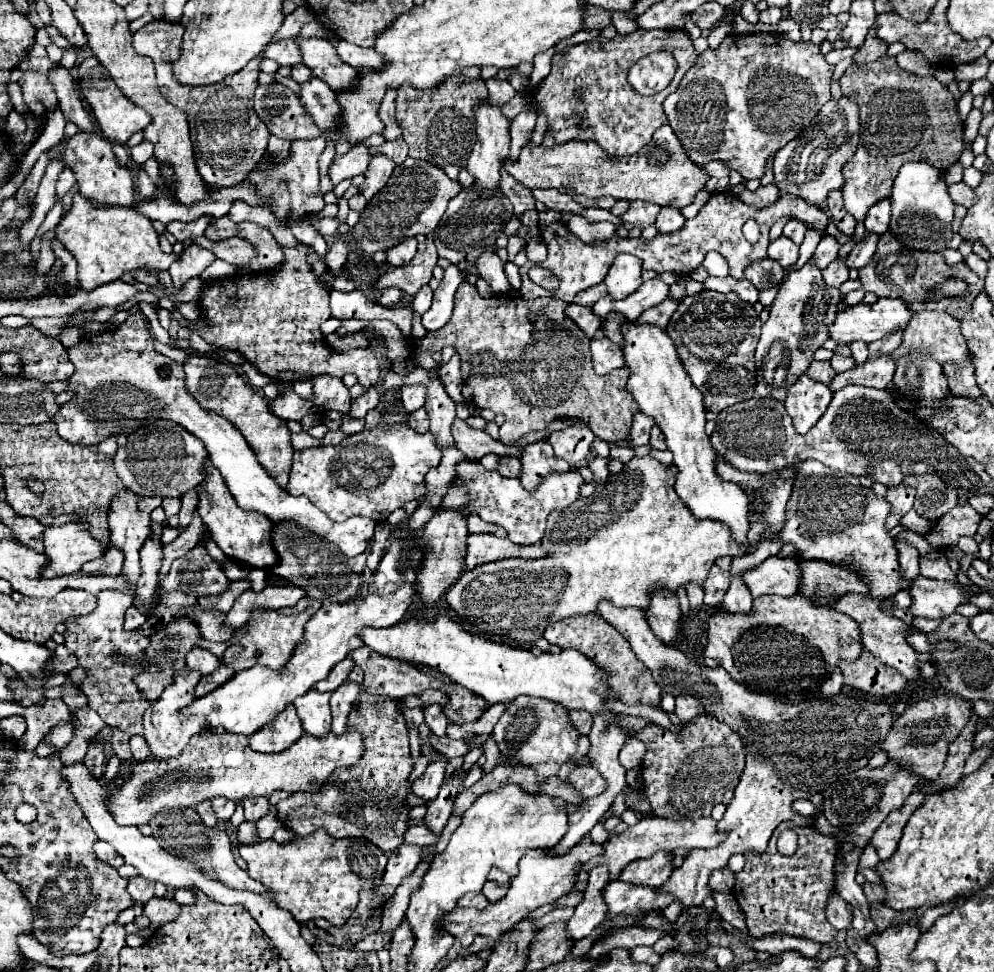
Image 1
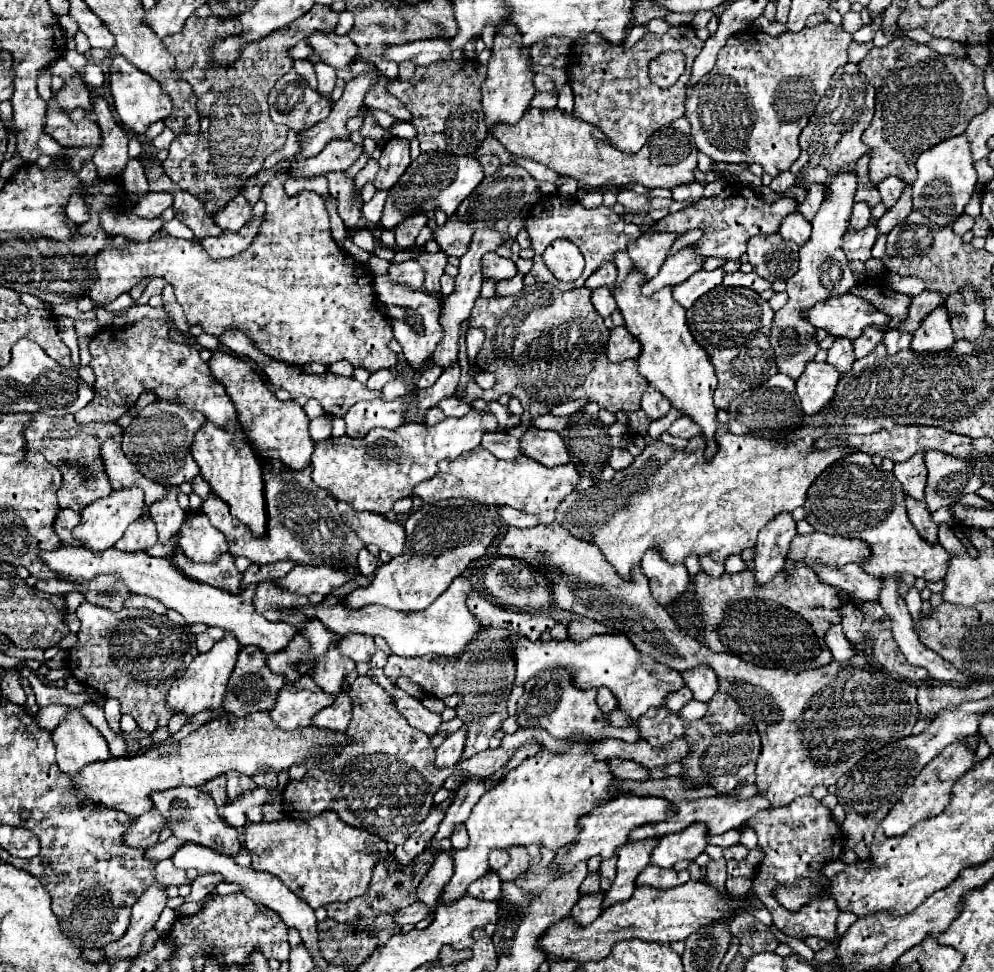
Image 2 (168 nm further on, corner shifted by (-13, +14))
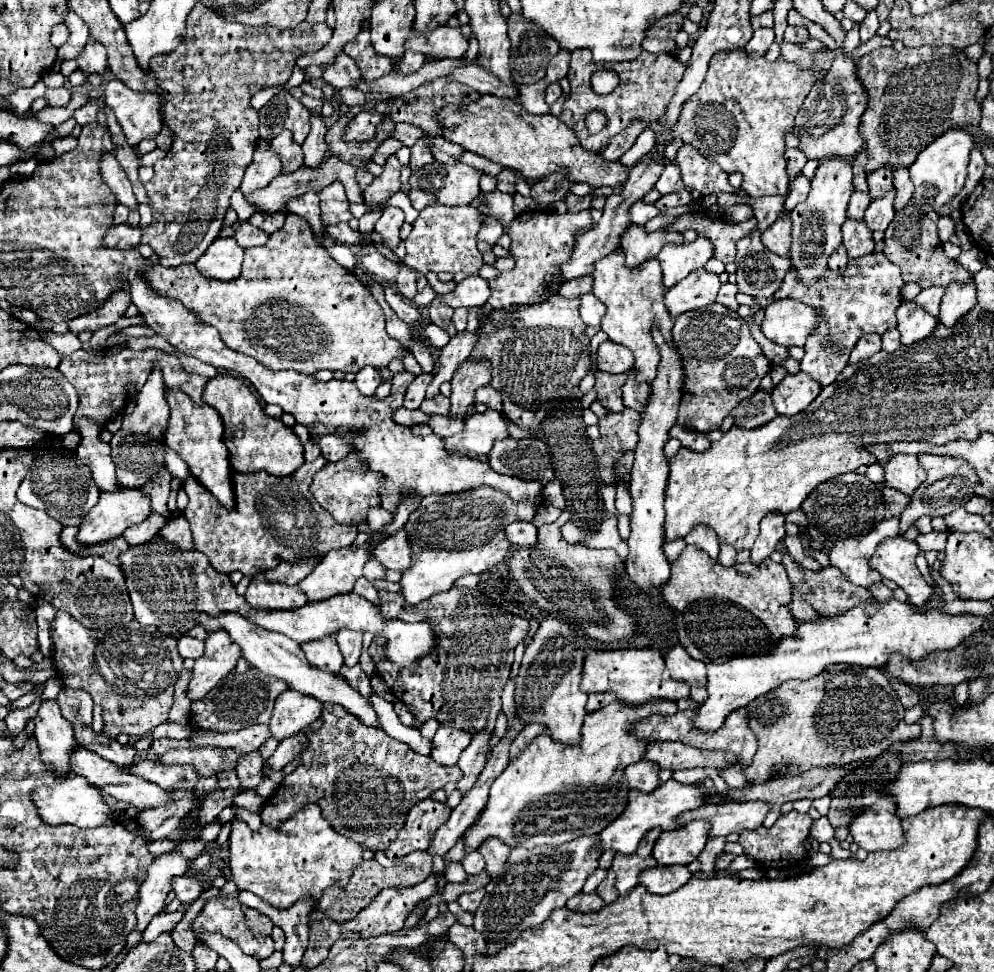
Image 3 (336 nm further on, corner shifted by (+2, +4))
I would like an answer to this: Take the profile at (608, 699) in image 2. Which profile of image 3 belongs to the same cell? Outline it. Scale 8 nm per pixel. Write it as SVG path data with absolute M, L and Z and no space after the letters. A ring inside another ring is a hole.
M604 692L604 694L590 694L588 696L588 704L586 704L586 710L592 712L592 710L598 710L598 708L604 708L608 706L610 702L614 702L616 696L612 692Z

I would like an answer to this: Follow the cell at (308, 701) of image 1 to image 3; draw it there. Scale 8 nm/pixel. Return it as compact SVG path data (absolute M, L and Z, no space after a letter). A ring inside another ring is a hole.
M332 634L332 638L320 638L320 642L304 642L302 650L304 650L306 658L320 670L328 670L328 672L338 674L338 670L344 664L342 654L336 646L334 634Z

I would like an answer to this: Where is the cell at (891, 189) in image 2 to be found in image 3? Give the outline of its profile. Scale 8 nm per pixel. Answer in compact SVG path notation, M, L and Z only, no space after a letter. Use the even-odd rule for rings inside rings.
M882 166L880 170L874 170L868 174L868 186L870 186L870 198L884 196L888 190L892 190L892 168Z

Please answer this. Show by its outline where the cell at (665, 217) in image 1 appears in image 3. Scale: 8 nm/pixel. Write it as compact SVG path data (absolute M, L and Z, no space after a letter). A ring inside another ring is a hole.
M668 162L666 168L664 168L664 172L662 172L662 176L660 176L660 180L656 182L656 190L658 190L662 196L666 196L666 194L670 194L670 192L678 192L682 186L684 186L684 184L682 184L680 168L678 168L676 164Z

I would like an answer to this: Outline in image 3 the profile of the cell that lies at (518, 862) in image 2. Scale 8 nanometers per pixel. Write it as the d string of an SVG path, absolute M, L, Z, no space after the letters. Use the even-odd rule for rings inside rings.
M490 838L488 842L484 842L484 846L480 846L478 852L486 860L486 872L494 878L494 876L498 876L502 872L504 862L506 862L506 858L510 854L510 848L504 846L504 842L496 842L496 838Z

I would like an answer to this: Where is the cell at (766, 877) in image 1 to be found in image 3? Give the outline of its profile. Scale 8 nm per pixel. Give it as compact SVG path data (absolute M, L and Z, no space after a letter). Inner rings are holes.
M792 810L786 816L780 816L778 822L772 828L754 828L754 830L744 830L740 834L740 844L744 848L744 852L748 856L752 856L762 868L782 868L784 864L788 864L788 860L802 860L808 856L804 842L810 834L810 826L812 826L812 818L808 814L800 814L796 810Z

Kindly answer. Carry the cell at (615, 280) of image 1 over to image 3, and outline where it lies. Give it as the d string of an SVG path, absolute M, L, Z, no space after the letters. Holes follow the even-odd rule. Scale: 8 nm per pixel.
M632 224L624 236L622 236L622 248L626 252L626 266L634 268L638 264L642 264L648 258L654 258L662 246L666 244L682 244L684 238L680 232L668 232L666 228L660 228L656 232L646 232L644 226Z

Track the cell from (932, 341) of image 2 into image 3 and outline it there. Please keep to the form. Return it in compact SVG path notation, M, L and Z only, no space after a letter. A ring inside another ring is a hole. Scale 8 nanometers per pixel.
M902 302L896 310L898 316L898 330L902 334L902 344L910 346L918 340L924 340L936 326L936 318L930 316L922 306L916 306L914 302Z

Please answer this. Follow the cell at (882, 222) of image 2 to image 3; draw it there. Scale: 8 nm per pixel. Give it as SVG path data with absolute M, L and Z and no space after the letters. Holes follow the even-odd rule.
M906 166L894 170L894 188L896 188L896 210L902 210L912 198L912 180Z

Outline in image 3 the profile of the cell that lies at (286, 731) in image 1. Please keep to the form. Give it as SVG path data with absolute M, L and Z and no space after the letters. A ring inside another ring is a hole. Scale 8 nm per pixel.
M286 690L280 694L274 706L274 714L270 720L272 736L284 740L320 718L322 702L316 702L312 696L304 696L296 690Z

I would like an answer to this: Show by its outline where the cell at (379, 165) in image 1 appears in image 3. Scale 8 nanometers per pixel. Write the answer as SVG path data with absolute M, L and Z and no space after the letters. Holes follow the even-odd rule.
M390 156L384 164L382 176L374 178L374 182L364 190L364 200L368 206L382 206L392 194L400 190L400 168L402 164L398 158Z

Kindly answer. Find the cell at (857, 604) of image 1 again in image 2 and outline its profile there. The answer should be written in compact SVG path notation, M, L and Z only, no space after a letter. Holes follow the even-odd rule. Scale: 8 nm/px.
M845 564L837 570L833 570L829 566L817 566L815 572L823 582L847 592L857 602L879 600L883 580L875 578L875 576L869 576L857 564Z

